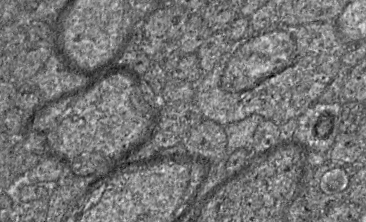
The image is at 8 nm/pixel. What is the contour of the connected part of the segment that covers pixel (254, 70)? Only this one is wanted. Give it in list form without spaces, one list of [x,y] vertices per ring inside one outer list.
[[[335,21],[314,22],[302,25],[287,25],[281,22],[277,22],[270,27],[258,32],[249,31],[249,33],[244,38],[237,41],[231,41],[228,51],[222,55],[214,68],[209,73],[203,74],[200,81],[195,84],[195,104],[200,109],[204,119],[212,120],[223,127],[230,123],[241,121],[251,116],[252,114],[261,115],[264,119],[271,120],[277,125],[282,125],[290,119],[298,118],[311,105],[318,101],[318,98],[337,76],[342,66],[342,57],[346,45],[346,42],[338,32]]]

